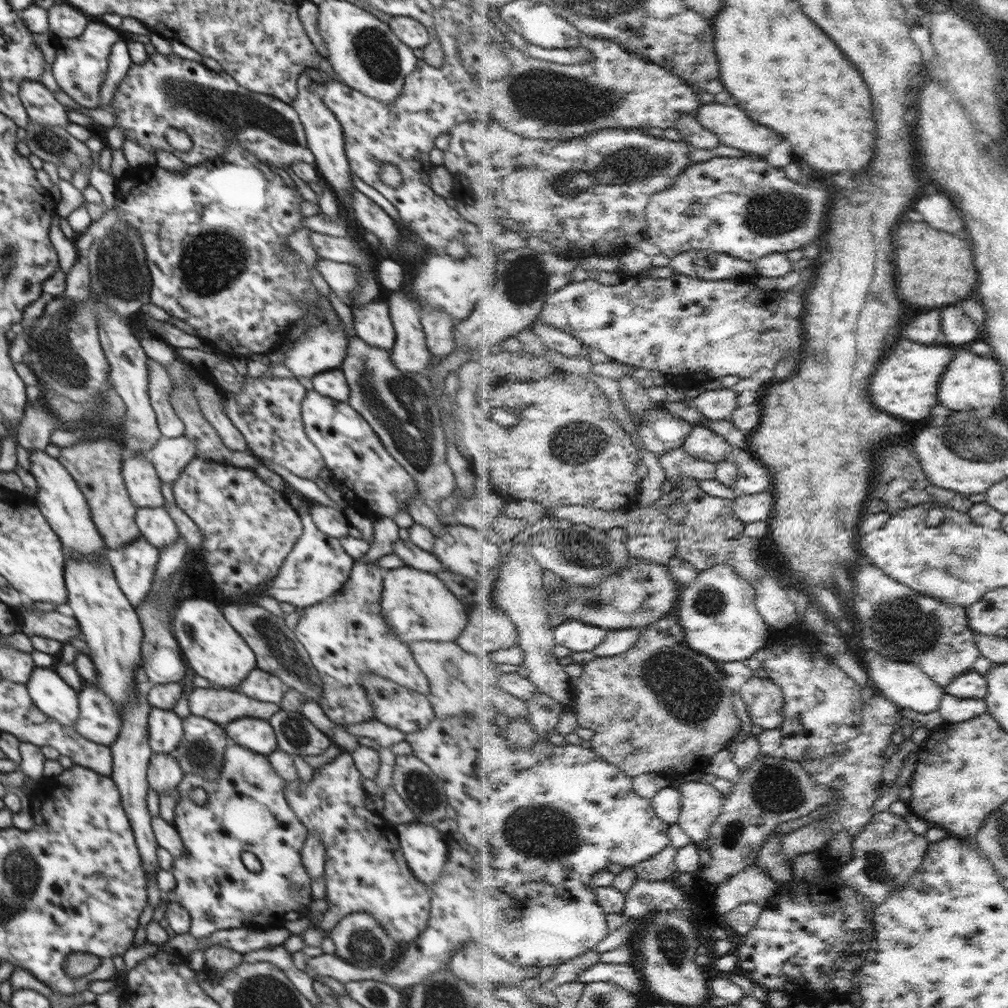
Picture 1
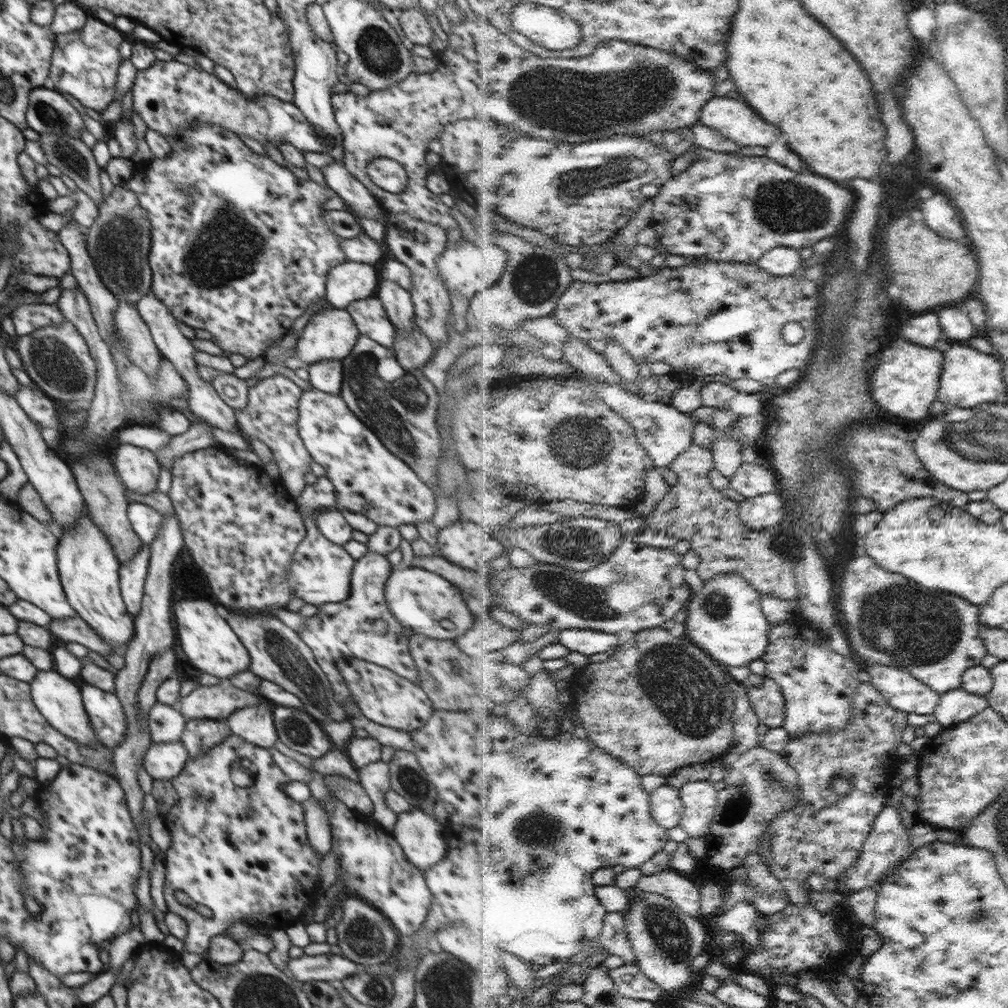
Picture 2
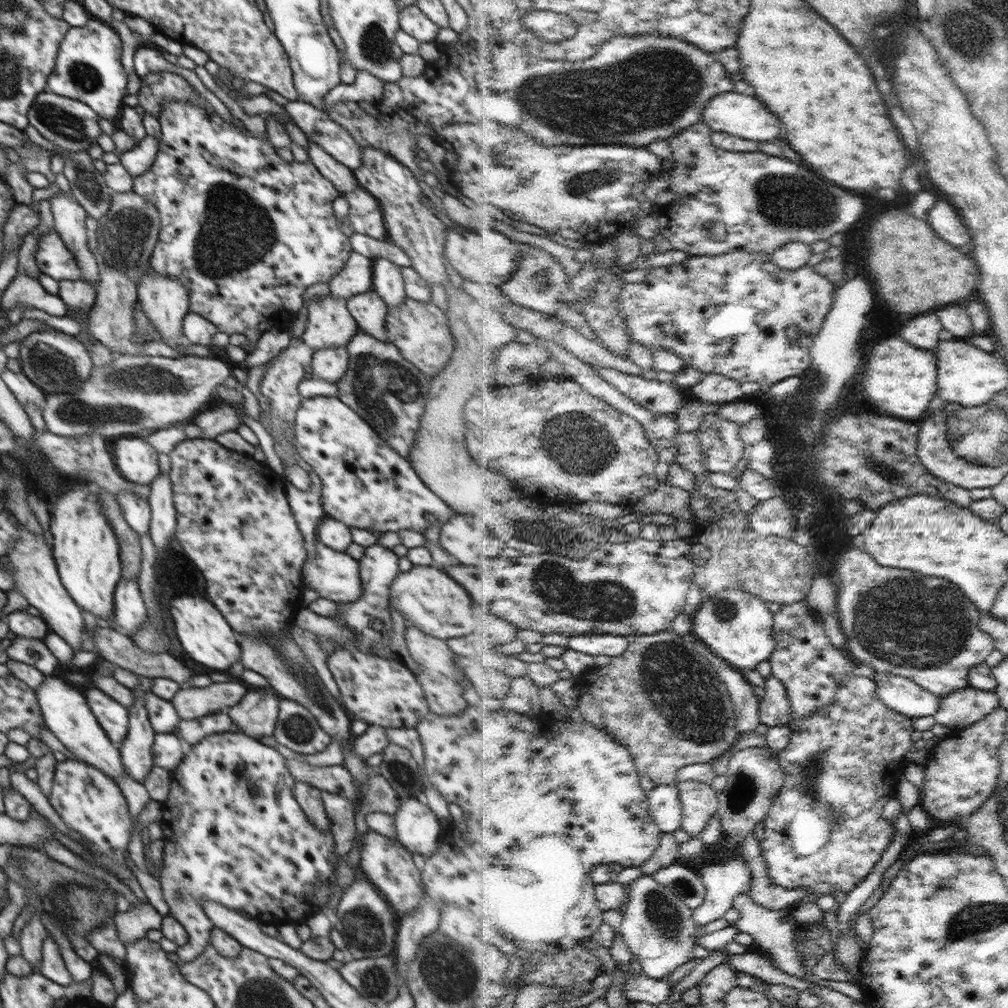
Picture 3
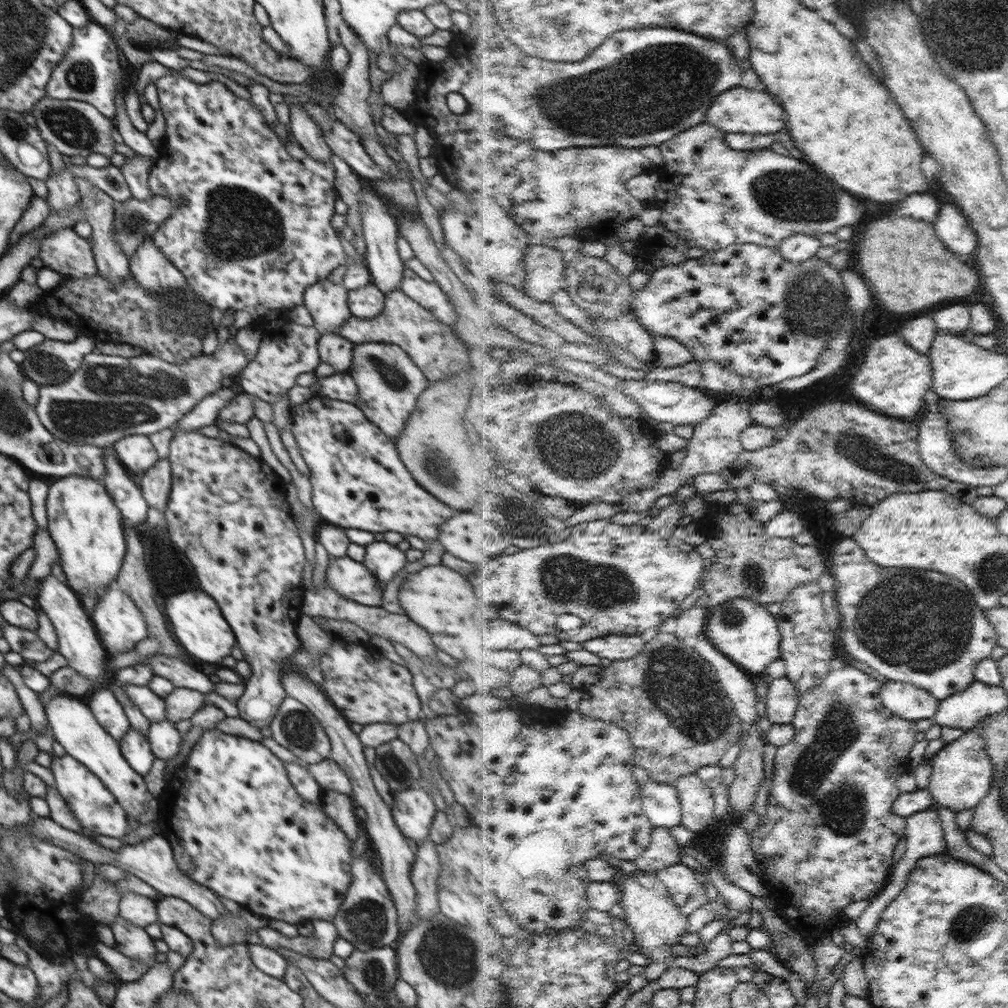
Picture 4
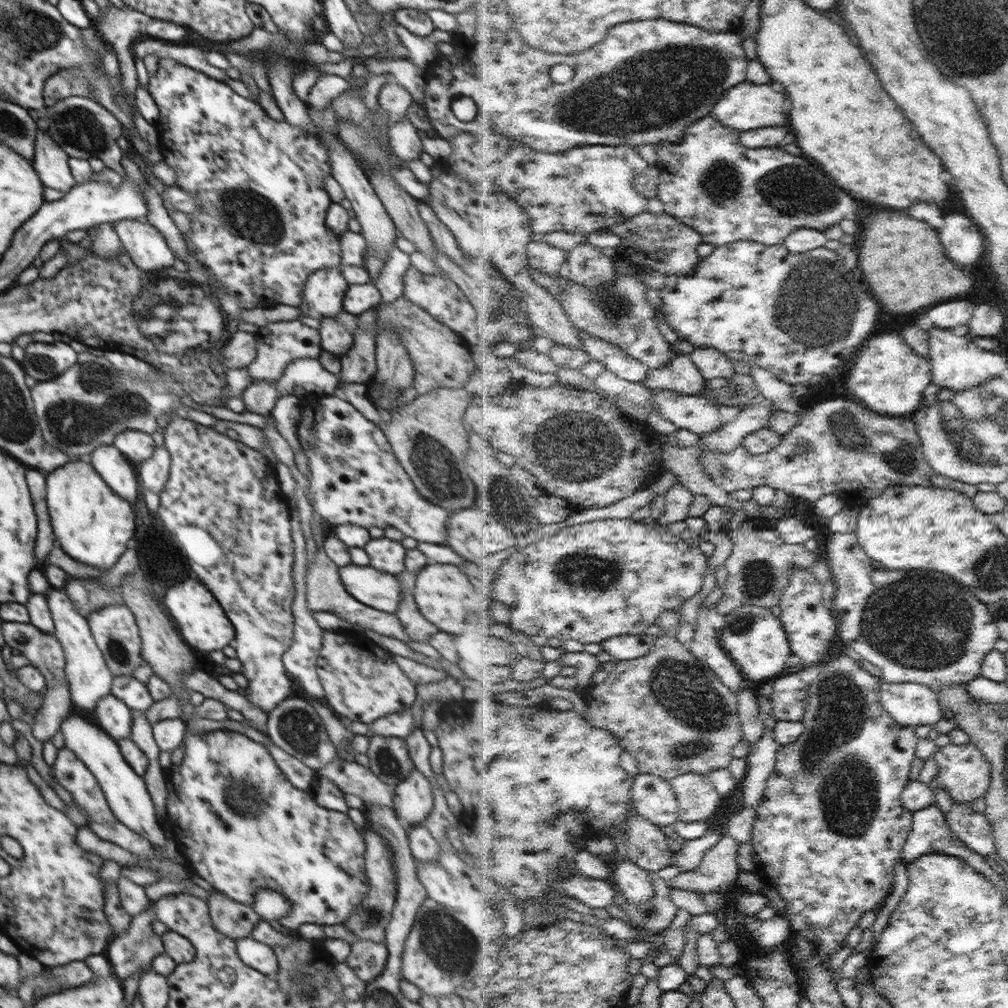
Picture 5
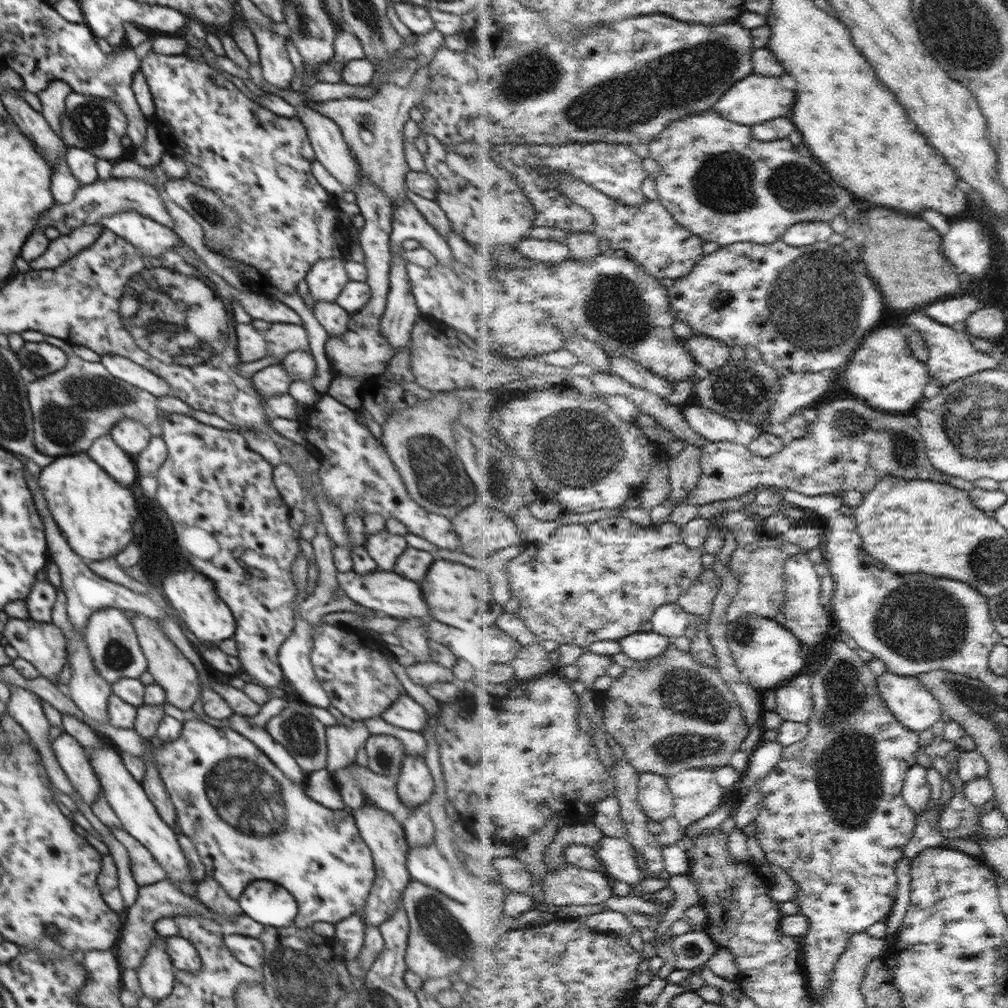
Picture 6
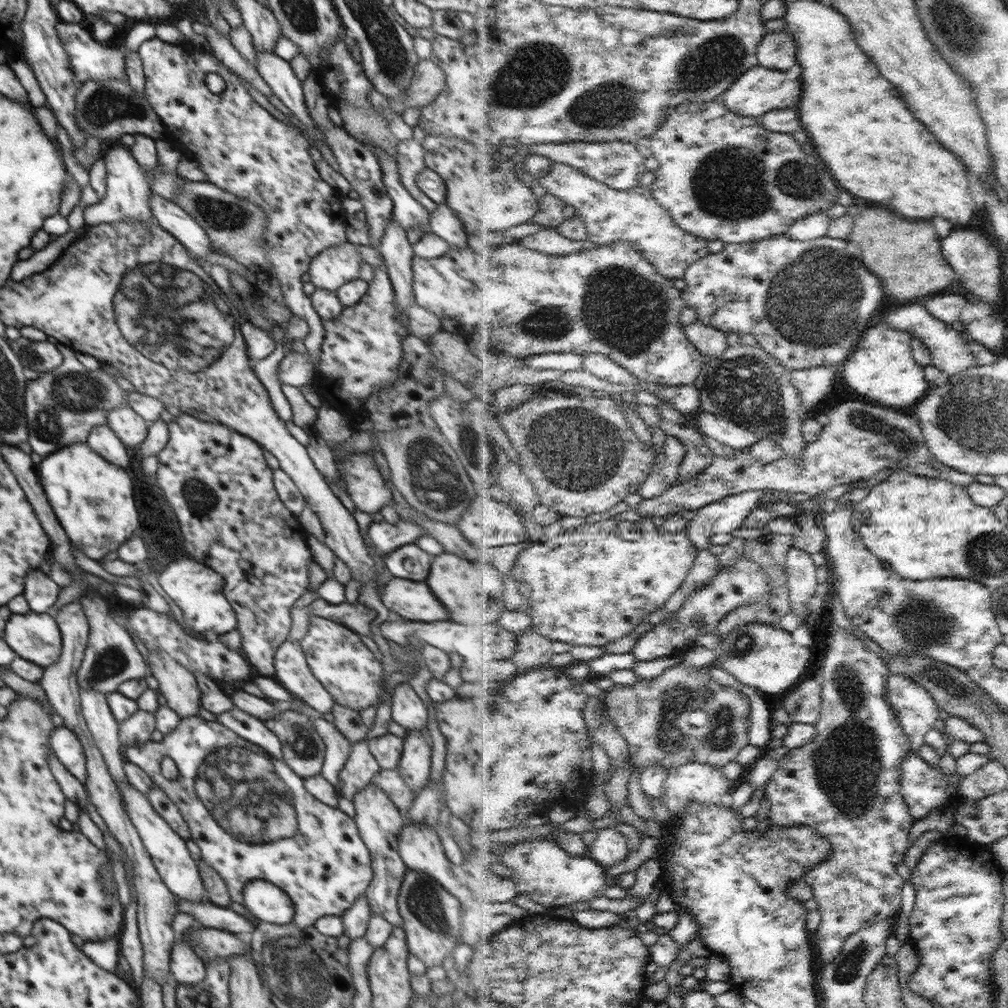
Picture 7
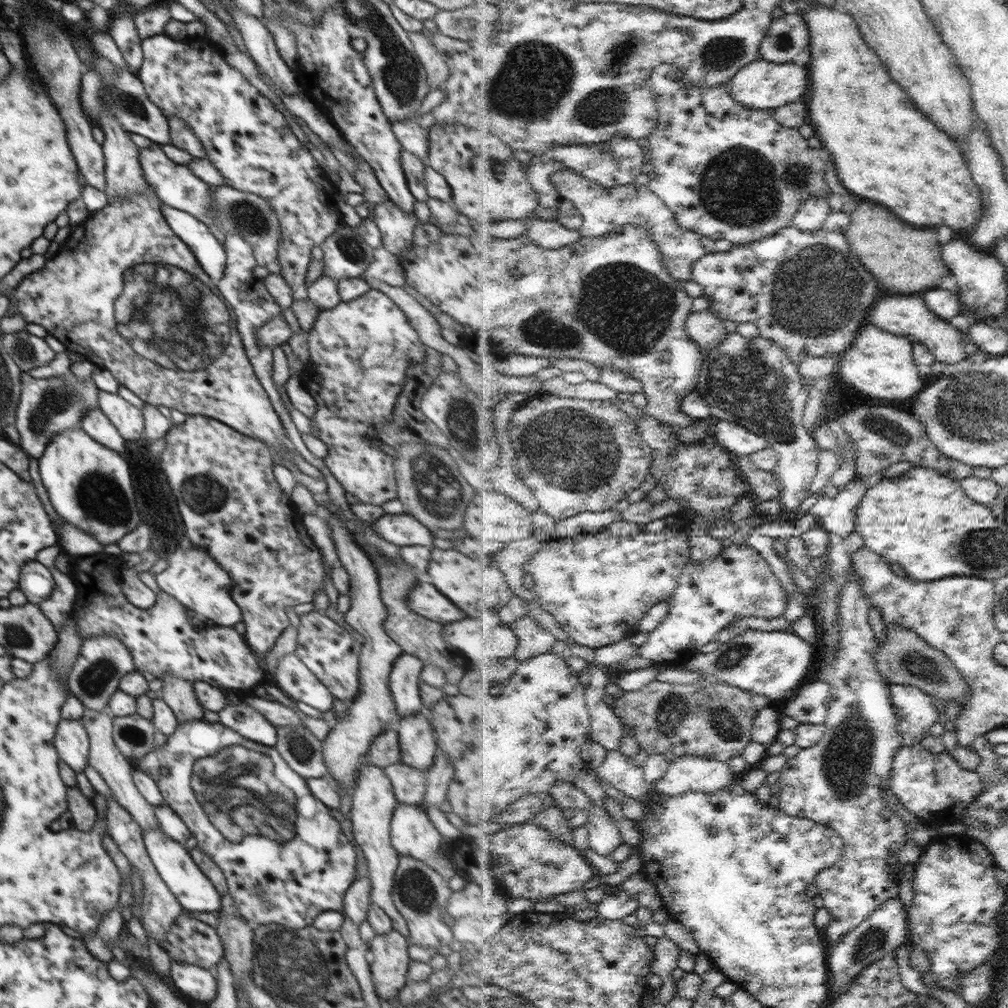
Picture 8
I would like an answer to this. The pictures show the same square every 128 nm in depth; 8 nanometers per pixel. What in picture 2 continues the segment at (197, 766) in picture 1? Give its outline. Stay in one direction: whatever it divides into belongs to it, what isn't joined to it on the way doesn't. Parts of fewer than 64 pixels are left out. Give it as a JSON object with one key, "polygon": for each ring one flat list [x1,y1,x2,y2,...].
{"polygon":[[192,719,185,722,181,741,188,750,188,758,192,759,206,753,230,734,227,719]]}

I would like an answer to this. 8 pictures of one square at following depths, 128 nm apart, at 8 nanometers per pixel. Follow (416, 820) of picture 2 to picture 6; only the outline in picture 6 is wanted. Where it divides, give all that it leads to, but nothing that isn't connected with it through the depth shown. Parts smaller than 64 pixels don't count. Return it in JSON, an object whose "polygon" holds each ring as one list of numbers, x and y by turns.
{"polygon":[[406,754,397,779,400,801,409,809,426,805,432,795,434,781,422,755]]}

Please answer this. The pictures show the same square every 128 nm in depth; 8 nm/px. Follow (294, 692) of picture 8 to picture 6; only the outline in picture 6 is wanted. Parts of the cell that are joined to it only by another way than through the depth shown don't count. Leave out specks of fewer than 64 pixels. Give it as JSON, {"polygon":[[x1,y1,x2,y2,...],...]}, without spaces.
{"polygon":[[296,615,295,628,278,649,278,662,283,678,290,688,307,705,328,708,330,700,323,690,310,662,310,651,314,647,312,640,314,626,307,624]]}

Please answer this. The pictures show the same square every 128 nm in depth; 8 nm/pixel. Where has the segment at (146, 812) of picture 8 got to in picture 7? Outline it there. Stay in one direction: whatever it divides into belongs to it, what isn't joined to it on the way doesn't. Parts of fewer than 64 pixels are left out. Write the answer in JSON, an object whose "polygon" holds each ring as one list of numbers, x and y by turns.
{"polygon":[[80,690,81,712,86,720,88,730,94,738,108,772,114,782,128,782,124,772,127,762,123,754,123,745,119,741,119,722,114,718,107,703,107,696,95,691]]}

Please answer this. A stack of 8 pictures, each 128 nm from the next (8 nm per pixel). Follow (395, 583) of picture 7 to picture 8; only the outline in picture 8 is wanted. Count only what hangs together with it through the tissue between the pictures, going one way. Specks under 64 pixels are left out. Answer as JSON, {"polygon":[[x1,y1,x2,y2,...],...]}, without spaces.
{"polygon":[[417,583,417,586,409,593,408,603,413,612,438,623,446,624,468,618,432,584]]}

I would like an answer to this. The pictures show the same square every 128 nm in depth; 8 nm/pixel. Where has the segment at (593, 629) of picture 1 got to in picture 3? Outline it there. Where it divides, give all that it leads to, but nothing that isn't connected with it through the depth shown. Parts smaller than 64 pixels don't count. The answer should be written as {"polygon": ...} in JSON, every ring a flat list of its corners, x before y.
{"polygon":[[584,634,569,638,569,648,592,656,616,657,626,654,633,637,618,634]]}

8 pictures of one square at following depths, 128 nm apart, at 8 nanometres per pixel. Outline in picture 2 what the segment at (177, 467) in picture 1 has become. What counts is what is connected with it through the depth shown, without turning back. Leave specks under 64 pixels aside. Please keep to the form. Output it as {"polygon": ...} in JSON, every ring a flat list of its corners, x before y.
{"polygon":[[197,417,184,434,172,436,170,444,155,453,159,465,172,468,174,459,182,457,188,451,210,447,215,440,212,436,212,427,210,423]]}

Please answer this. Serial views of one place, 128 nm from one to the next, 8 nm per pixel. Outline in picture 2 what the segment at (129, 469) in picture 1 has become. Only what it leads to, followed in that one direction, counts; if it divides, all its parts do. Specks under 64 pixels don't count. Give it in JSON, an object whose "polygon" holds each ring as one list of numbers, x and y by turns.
{"polygon":[[120,443,114,452,114,466,121,482,140,494,157,490,160,468,156,454,147,448]]}

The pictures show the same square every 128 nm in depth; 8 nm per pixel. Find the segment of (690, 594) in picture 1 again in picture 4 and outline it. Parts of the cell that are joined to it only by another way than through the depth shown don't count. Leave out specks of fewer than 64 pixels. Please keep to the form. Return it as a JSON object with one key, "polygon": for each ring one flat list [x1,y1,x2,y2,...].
{"polygon":[[736,598,724,602,714,611,706,635,718,645,736,664,756,679,761,677,770,664,782,660,783,636,779,618,769,610,769,605,752,598]]}

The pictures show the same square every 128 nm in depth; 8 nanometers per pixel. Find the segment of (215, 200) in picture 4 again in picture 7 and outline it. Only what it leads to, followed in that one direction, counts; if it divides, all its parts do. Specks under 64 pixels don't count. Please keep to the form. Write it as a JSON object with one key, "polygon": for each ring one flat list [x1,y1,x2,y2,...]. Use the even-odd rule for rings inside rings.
{"polygon":[[158,37,144,41,138,49,138,56,142,59,145,77,144,96,152,109,174,135,179,145,188,149,187,158,193,157,198,166,206,174,205,180,224,189,238,198,252,202,266,214,266,244,264,252,268,259,268,273,278,279,284,304,293,314,302,317,310,327,305,338,305,348,314,362,315,377,312,382,320,378,320,348,324,341,324,326,322,319,314,310,310,297,302,289,302,276,309,270,309,264,318,253,328,247,347,241,346,226,347,213,342,207,342,196,330,184,326,183,318,174,314,161,309,153,311,145,301,134,301,128,296,125,287,128,282,121,268,113,248,92,248,88,240,78,233,74,228,67,219,62,214,55,188,54,180,48,180,44,164,42],[214,73,224,79,226,88,221,94,212,94,205,84,205,77]]}

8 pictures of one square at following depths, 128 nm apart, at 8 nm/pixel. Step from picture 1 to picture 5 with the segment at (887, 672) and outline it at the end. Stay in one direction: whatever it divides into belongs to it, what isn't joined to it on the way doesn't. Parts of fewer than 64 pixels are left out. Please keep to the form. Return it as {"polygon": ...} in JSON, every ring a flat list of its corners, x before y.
{"polygon":[[880,682,881,702,904,726,935,726,942,718,937,693,920,682]]}

